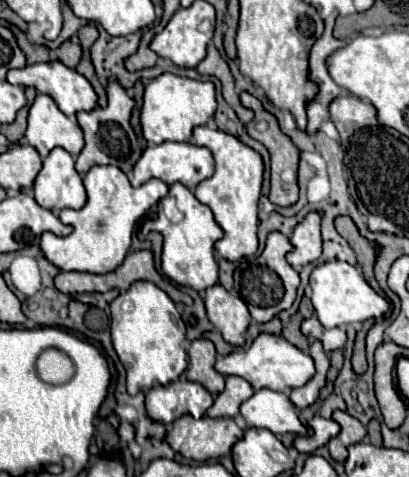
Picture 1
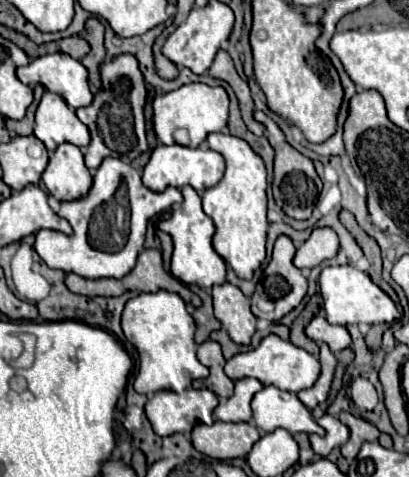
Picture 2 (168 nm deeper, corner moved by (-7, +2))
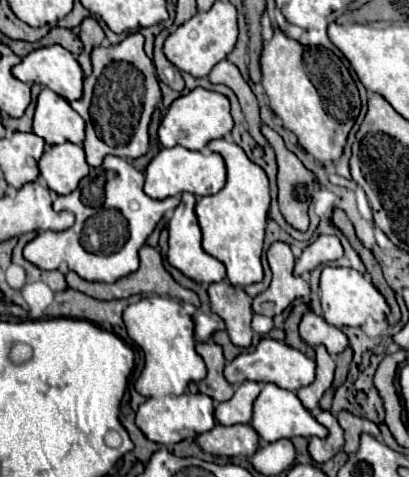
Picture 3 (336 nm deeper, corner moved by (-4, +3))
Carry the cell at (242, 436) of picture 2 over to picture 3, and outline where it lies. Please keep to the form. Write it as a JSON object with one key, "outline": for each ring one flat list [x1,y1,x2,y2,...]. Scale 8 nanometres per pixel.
{"outline":[[215,425,211,431,201,433,197,441,205,453,217,457,251,457,259,447,259,435,251,425]]}

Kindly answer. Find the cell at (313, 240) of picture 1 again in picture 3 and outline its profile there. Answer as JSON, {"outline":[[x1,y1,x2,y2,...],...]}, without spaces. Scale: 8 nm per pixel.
{"outline":[[319,235,305,251,303,255,297,259,295,263,295,273,303,275,307,271,313,271,315,267,319,267,321,263,329,263,343,257,343,247,339,243,337,237,333,235]]}

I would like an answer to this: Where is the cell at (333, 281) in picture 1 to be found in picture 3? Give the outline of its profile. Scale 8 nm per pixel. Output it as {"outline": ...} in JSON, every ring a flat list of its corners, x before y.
{"outline":[[325,267,321,271,321,305,323,317,333,327,361,327,367,319,383,321,389,313,389,305,375,285,359,271,347,267]]}

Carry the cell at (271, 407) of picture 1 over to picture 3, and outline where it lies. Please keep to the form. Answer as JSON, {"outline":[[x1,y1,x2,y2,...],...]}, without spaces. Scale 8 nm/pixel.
{"outline":[[267,383,263,385,255,407,253,407,253,419,251,419,253,429,259,433,259,437,265,443,273,443,279,439,291,439,291,437,327,437,327,429,315,421,315,417,303,407,299,397,295,393,289,393,285,389,277,389,277,385]]}

